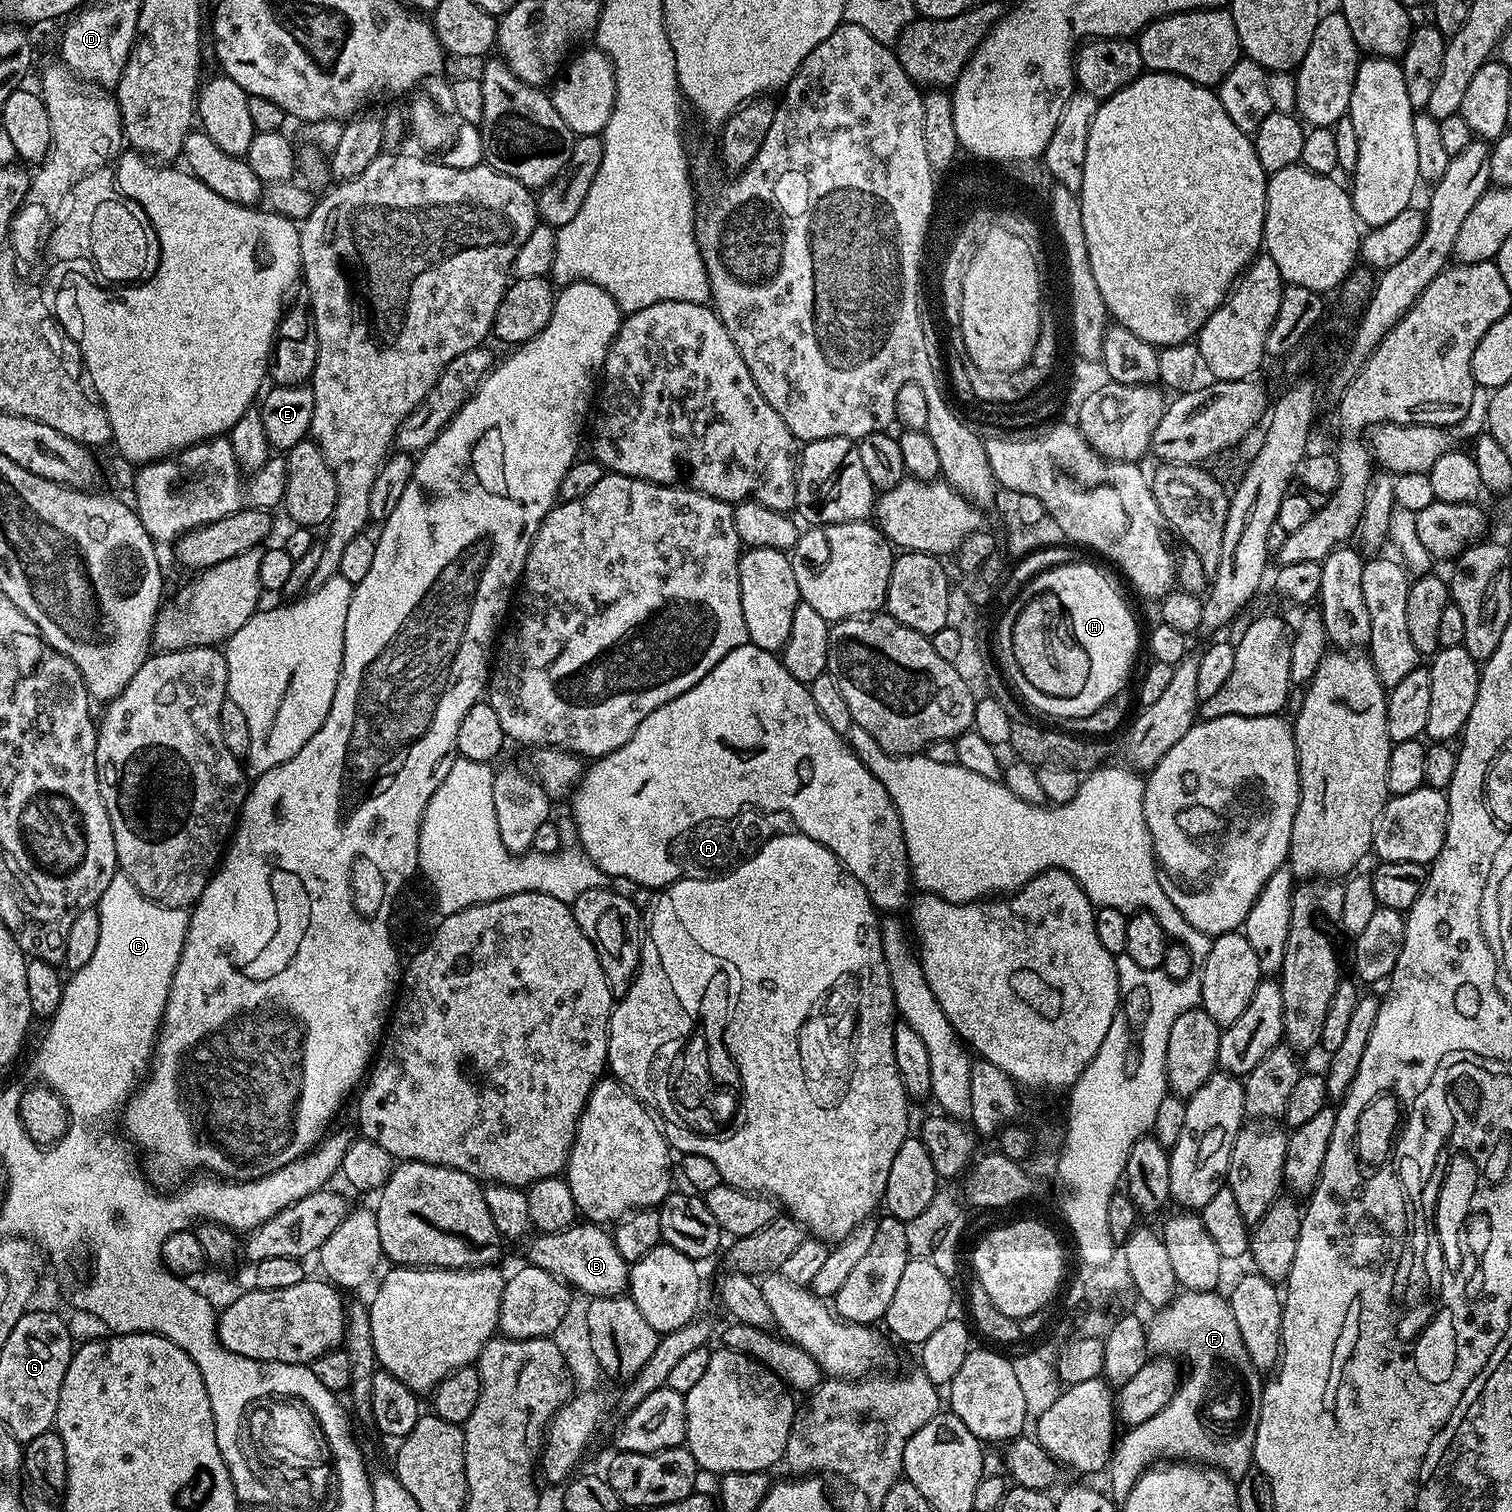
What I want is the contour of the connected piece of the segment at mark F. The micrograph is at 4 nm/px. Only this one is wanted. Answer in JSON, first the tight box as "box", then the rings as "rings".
{"box":[1106,1291,1262,1502],"rings":[[[1179,1291],[1173,1299],[1170,1310],[1160,1310],[1155,1313],[1156,1321],[1147,1325],[1149,1349],[1160,1358],[1177,1358],[1185,1356],[1188,1359],[1188,1372],[1181,1379],[1174,1398],[1154,1418],[1144,1420],[1136,1428],[1128,1428],[1119,1437],[1118,1443],[1108,1461],[1106,1476],[1112,1479],[1110,1495],[1113,1500],[1122,1502],[1130,1494],[1130,1490],[1138,1482],[1142,1473],[1147,1472],[1157,1462],[1171,1458],[1176,1462],[1199,1462],[1205,1466],[1219,1468],[1227,1476],[1239,1478],[1253,1467],[1252,1451],[1254,1442],[1252,1428],[1256,1425],[1260,1413],[1259,1399],[1262,1391],[1262,1373],[1250,1362],[1250,1354],[1246,1352],[1246,1342],[1242,1342],[1238,1322],[1234,1317],[1231,1301],[1217,1291]]]}

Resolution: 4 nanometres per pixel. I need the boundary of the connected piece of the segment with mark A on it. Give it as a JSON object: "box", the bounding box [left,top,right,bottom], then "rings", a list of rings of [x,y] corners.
{"box":[664,800,816,882],"rings":[[[743,800],[736,812],[730,810],[724,812],[724,816],[700,816],[700,820],[692,820],[692,824],[680,828],[680,832],[672,832],[672,836],[664,840],[664,856],[668,856],[668,868],[672,871],[673,880],[707,882],[732,876],[732,872],[744,868],[744,864],[751,862],[770,841],[784,836],[801,836],[816,842],[816,836],[812,836],[812,832],[804,832],[804,828],[800,828],[800,820],[796,820],[796,815],[788,812],[788,808],[768,808],[768,804]]]}

